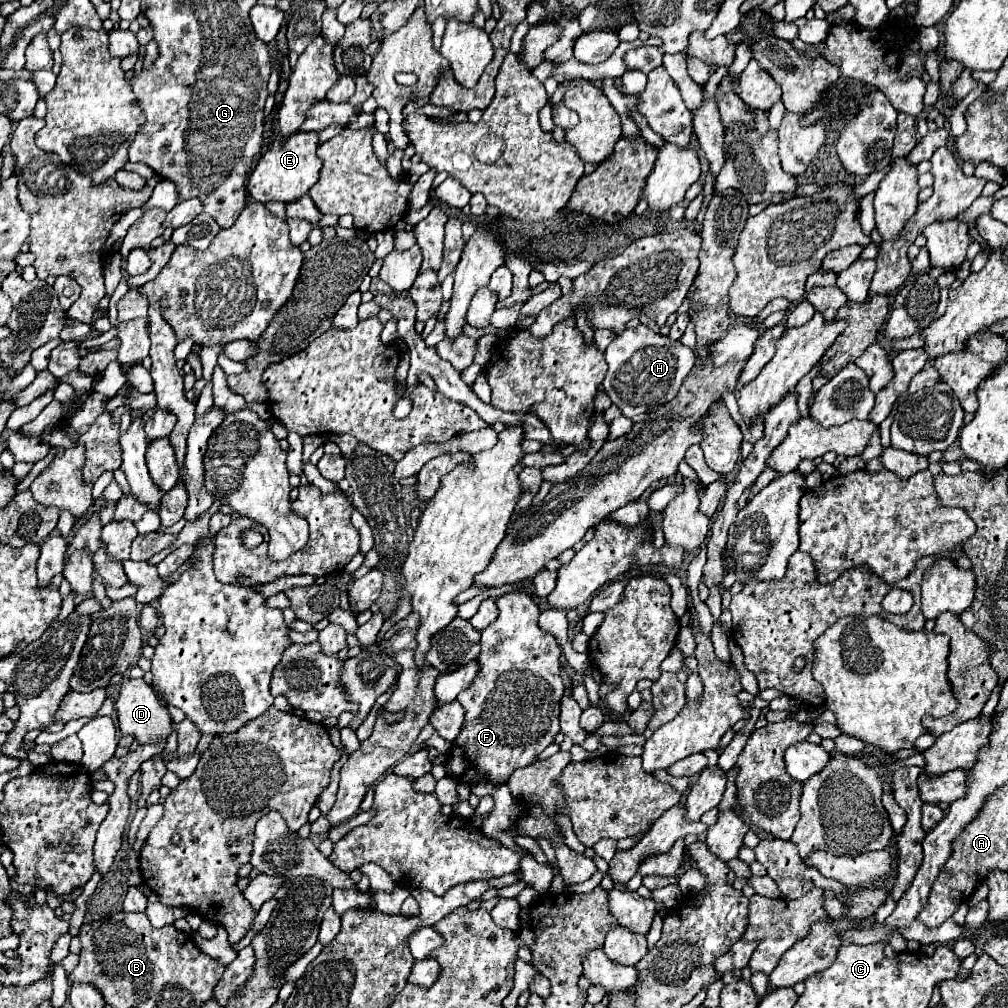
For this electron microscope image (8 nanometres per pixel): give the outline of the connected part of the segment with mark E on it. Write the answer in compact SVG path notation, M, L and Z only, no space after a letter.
M295 132L287 138L275 138L265 156L259 160L257 168L249 176L249 194L257 202L277 200L287 204L289 200L297 200L309 192L309 188L319 180L321 158L317 156L319 134L317 132Z

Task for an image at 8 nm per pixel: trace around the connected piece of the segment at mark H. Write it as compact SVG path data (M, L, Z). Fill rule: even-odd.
M639 324L637 328L625 328L623 334L615 336L605 350L605 362L609 364L609 370L603 380L603 388L621 414L633 418L677 396L683 378L693 368L695 354L679 340L665 338L649 326Z

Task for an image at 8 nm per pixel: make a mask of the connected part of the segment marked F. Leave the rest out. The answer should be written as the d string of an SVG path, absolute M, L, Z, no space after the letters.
M519 590L503 594L497 600L497 608L497 620L481 632L481 670L477 672L471 686L465 688L461 696L457 696L457 702L461 702L461 706L465 708L465 722L461 734L455 738L449 750L449 764L445 766L447 776L469 786L477 782L489 782L493 786L505 784L513 770L533 764L535 758L553 742L555 734L559 732L559 706L565 692L559 674L561 646L557 644L553 634L547 634L537 626L541 610L527 592Z

